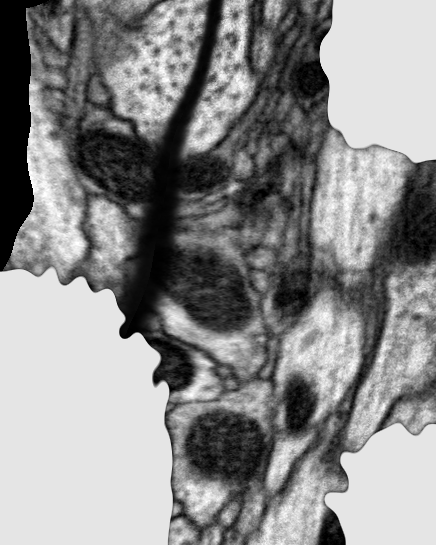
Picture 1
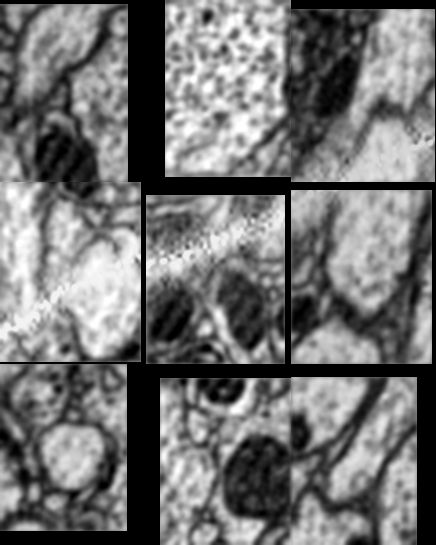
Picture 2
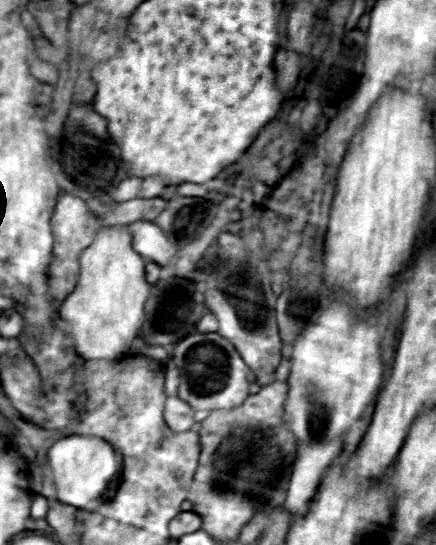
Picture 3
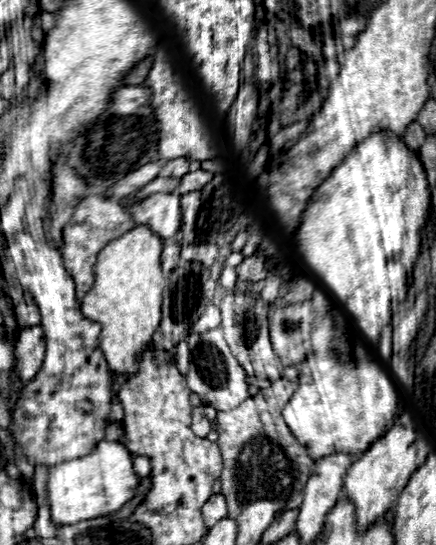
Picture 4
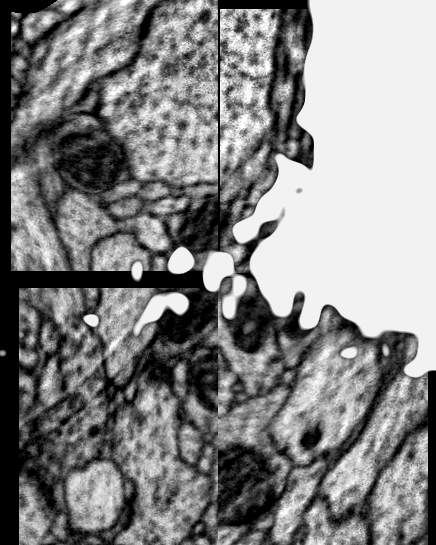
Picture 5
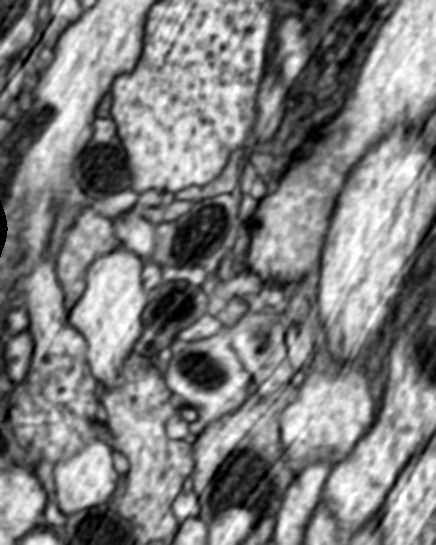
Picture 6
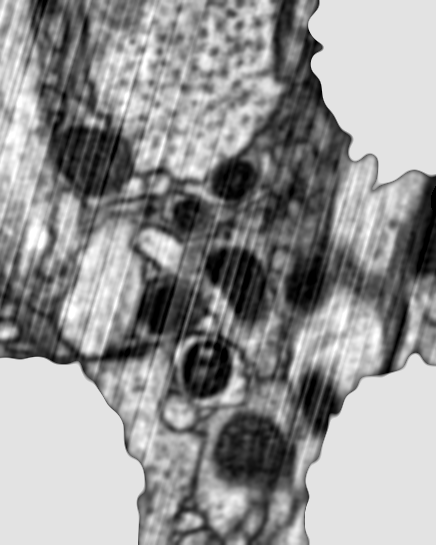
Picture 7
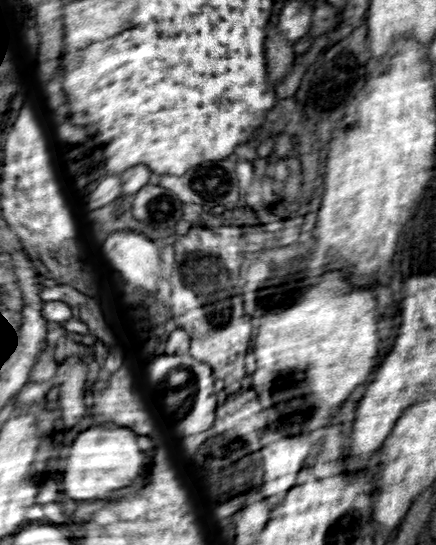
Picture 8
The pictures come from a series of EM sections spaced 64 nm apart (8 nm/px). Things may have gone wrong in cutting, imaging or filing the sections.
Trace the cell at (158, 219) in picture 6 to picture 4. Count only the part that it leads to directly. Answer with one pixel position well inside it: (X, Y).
(157, 186)

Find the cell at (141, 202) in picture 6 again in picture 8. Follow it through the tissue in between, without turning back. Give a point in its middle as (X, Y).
(137, 178)

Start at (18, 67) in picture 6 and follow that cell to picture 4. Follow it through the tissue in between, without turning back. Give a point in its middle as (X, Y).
(2, 62)

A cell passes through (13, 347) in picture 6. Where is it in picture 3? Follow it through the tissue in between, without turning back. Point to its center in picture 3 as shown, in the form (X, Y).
(20, 379)

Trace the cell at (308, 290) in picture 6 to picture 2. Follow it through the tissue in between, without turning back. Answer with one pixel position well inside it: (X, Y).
(320, 241)

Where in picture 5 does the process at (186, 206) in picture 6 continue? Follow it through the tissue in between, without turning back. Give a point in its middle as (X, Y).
(173, 205)

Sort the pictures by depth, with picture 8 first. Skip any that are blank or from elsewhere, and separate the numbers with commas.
8, 7, 1, 3, 2, 5, 4, 6

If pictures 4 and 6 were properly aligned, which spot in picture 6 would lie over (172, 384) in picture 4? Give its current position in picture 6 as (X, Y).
(149, 387)

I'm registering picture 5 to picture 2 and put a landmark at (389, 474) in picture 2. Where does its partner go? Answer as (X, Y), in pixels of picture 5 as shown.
(389, 468)

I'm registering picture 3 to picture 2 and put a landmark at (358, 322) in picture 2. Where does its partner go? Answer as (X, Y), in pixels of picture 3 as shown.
(355, 321)

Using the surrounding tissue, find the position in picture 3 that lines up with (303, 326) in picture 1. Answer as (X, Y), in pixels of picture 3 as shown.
(315, 328)

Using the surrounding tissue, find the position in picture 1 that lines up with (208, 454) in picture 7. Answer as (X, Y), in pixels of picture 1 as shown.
(180, 444)

